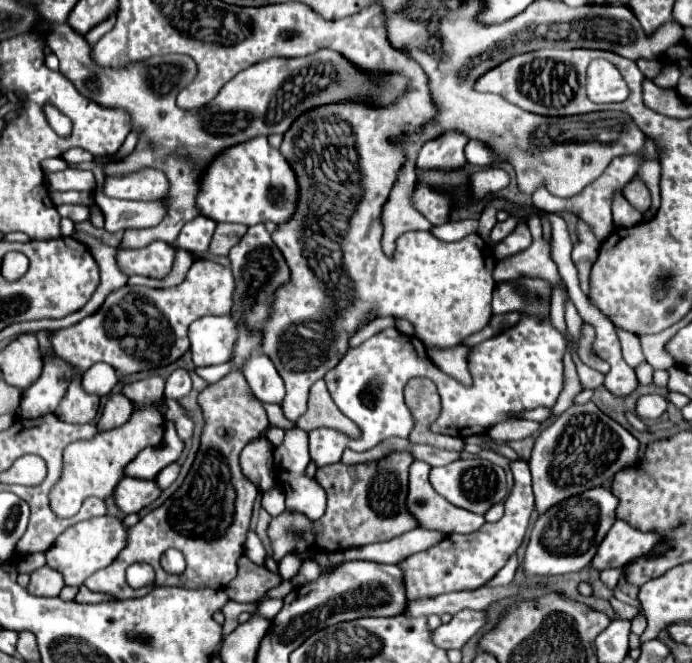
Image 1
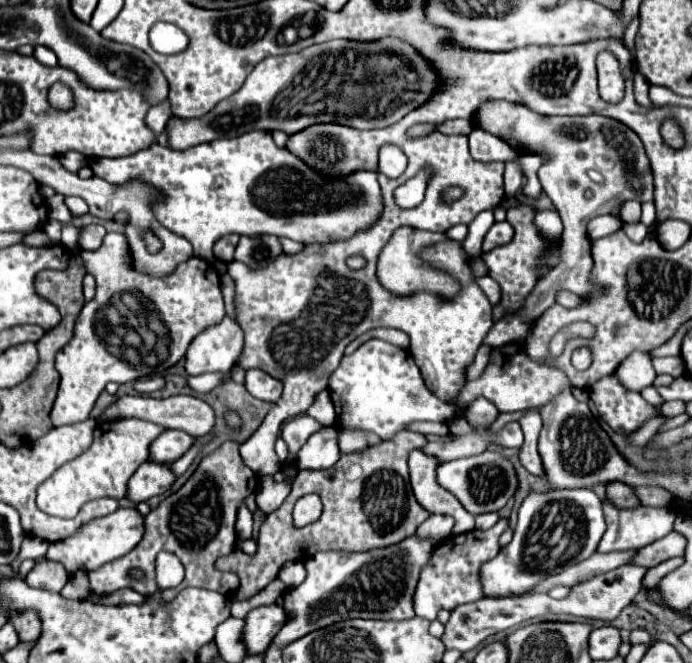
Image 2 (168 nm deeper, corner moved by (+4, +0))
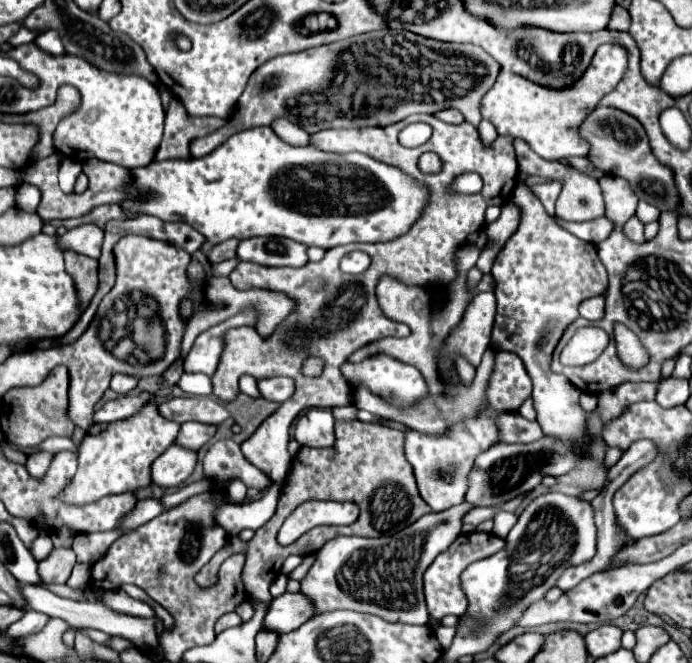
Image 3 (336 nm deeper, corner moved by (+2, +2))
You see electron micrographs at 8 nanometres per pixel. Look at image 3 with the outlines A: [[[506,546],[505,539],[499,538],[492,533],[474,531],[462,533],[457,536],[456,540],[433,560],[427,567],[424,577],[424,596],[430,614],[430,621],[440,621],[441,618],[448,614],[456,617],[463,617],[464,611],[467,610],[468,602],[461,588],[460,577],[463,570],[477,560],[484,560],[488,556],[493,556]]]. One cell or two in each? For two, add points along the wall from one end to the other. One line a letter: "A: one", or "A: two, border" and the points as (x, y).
A: one

